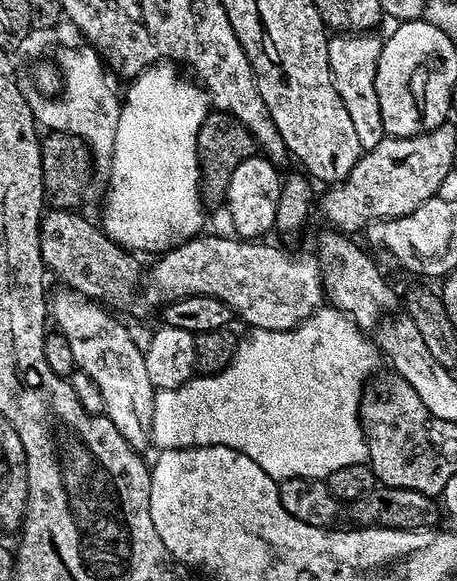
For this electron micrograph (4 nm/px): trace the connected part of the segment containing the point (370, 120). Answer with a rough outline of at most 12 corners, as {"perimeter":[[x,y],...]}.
{"perimeter":[[328,39],[330,72],[361,151],[386,136],[376,91],[382,42]]}

